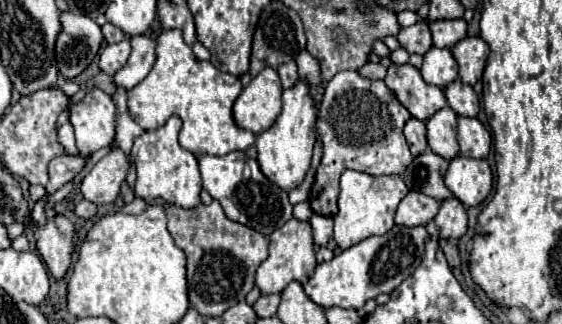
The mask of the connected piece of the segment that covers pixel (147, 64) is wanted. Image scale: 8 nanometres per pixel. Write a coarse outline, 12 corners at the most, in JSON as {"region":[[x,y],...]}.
{"region":[[153,31],[131,37],[127,65],[115,73],[115,85],[129,91],[155,63]]}

